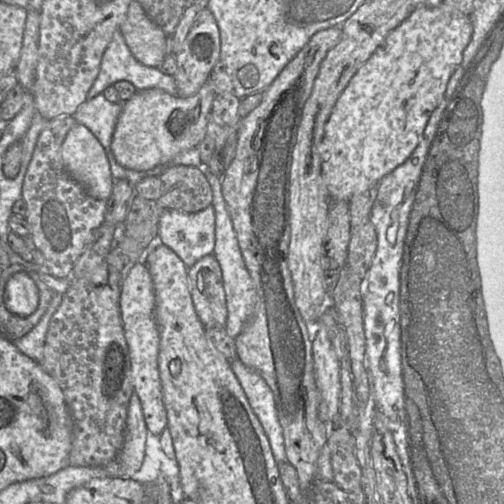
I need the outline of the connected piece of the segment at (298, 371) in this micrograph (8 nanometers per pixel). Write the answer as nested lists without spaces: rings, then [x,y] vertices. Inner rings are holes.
[[[339,26],[316,32],[308,43],[283,68],[274,81],[262,91],[261,103],[238,124],[236,155],[222,178],[222,194],[231,217],[238,244],[254,283],[256,302],[253,312],[240,334],[234,339],[236,357],[257,372],[271,389],[282,427],[287,461],[296,470],[299,487],[304,494],[317,478],[317,459],[329,435],[329,424],[318,417],[320,394],[313,373],[312,339],[307,323],[294,300],[293,282],[288,268],[290,243],[289,180],[293,149],[303,107],[311,94],[320,64],[327,52],[341,38]]]

